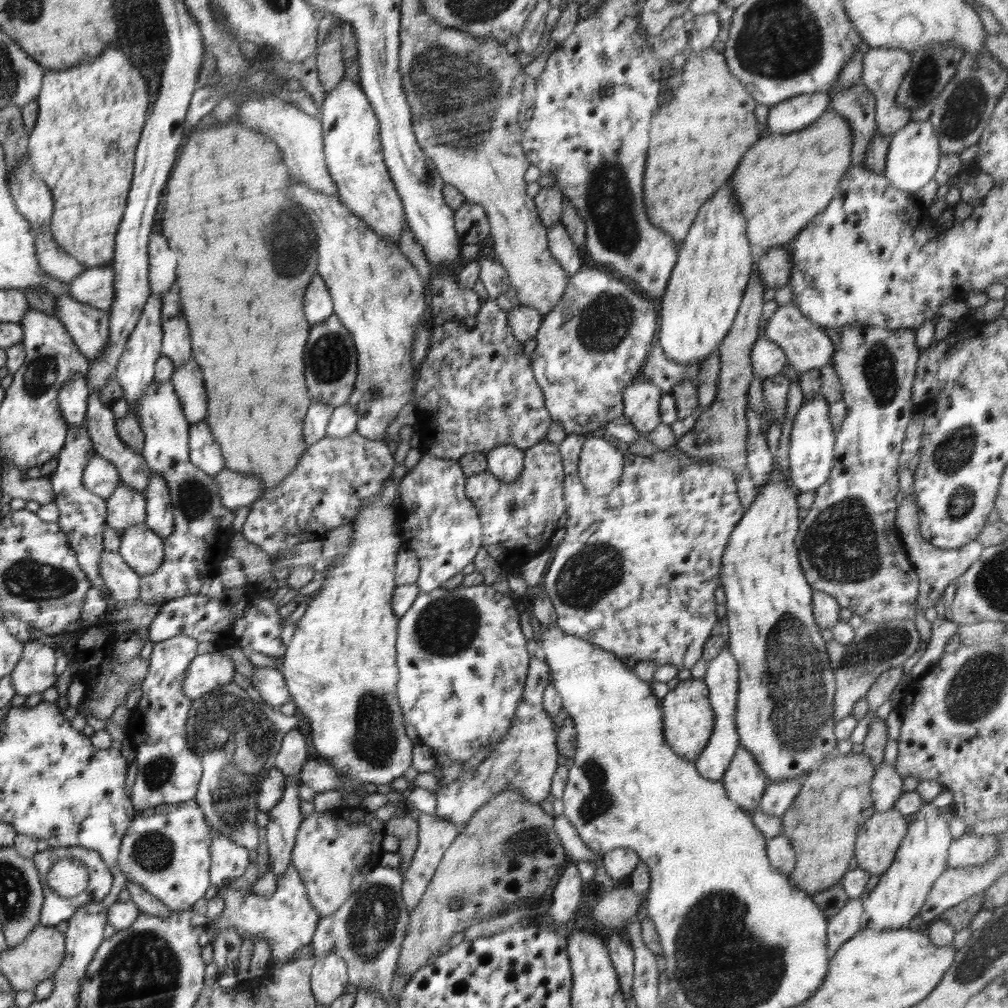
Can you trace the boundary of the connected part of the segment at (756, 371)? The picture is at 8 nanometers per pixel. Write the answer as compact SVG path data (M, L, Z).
M760 336L752 347L753 375L764 381L783 372L787 365L786 355L776 342Z

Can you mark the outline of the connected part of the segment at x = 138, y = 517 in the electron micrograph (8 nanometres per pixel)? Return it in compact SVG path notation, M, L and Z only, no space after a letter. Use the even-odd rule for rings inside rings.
M119 480L112 494L109 495L106 506L106 526L116 531L118 536L130 526L145 523L145 496L127 486L122 480Z

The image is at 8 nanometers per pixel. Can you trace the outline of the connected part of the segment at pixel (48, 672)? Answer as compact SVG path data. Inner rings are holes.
M36 639L24 643L24 652L20 662L10 674L15 694L29 697L31 694L43 693L54 686L58 677L55 674L57 652L48 644L40 644Z

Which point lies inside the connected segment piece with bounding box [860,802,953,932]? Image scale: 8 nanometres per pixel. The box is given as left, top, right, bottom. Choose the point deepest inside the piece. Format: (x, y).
(896, 899)

